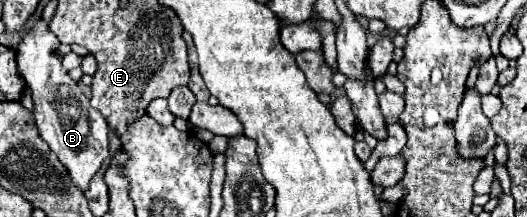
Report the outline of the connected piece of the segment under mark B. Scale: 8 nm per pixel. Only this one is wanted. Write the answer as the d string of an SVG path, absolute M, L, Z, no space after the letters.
M40 18L16 48L16 64L20 76L26 80L34 100L34 116L40 136L48 142L52 152L60 156L60 162L68 168L72 182L86 190L92 176L100 170L108 156L108 122L90 106L88 96L80 84L74 82L68 70L62 66L62 56L56 52L60 40L48 32L46 22Z

